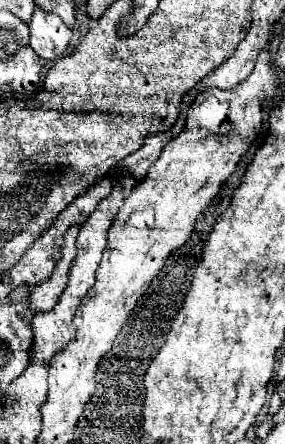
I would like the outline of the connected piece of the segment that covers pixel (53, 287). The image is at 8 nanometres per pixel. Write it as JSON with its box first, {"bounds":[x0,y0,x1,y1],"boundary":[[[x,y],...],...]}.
{"bounds":[30,227,78,311],"boundary":[[[78,227],[66,233],[66,243],[62,249],[62,259],[58,259],[58,269],[54,269],[54,275],[46,283],[40,283],[30,293],[30,303],[32,303],[30,307],[34,307],[36,311],[48,311],[58,303],[58,297],[62,295],[68,283],[68,269],[76,257],[76,245],[74,245],[76,235],[78,235]]]}

